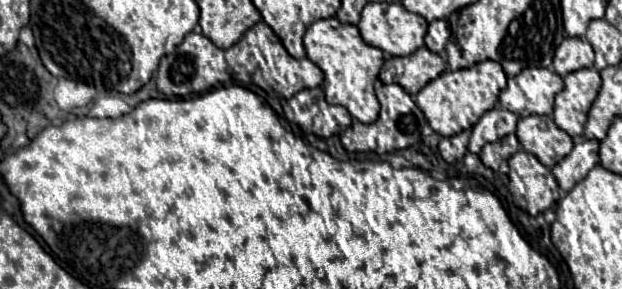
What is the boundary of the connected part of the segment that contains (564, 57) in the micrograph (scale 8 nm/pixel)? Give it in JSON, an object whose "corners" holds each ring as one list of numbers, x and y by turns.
{"corners":[[564,39,554,55,554,71,564,77,572,71,592,67,595,53,592,46,584,39]]}

